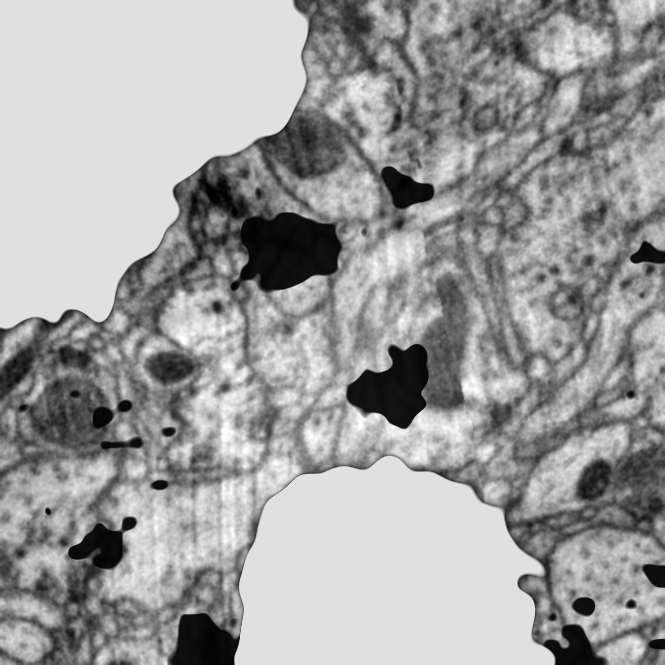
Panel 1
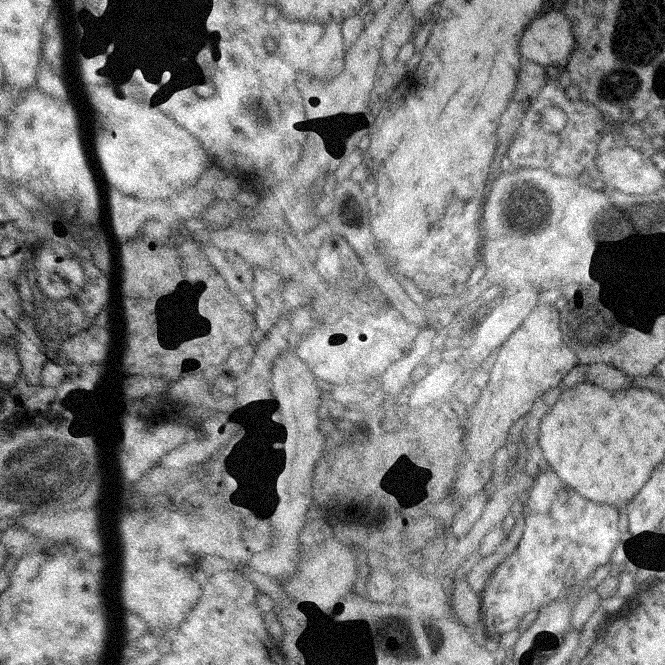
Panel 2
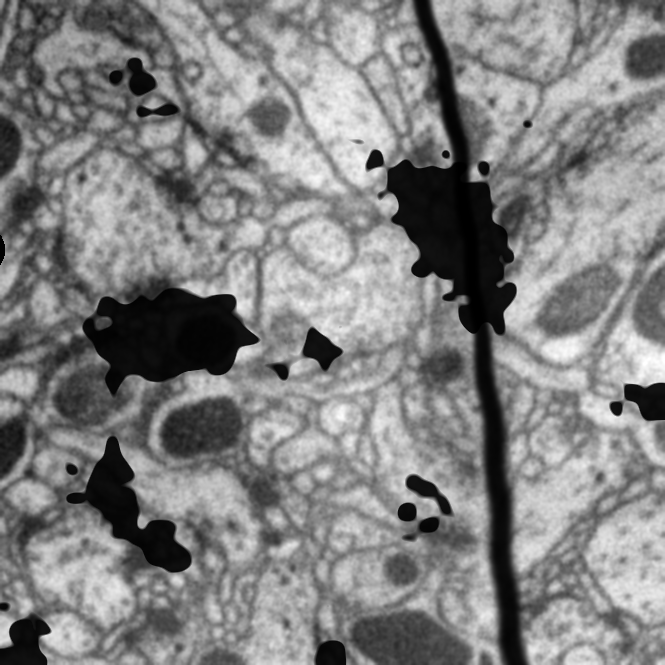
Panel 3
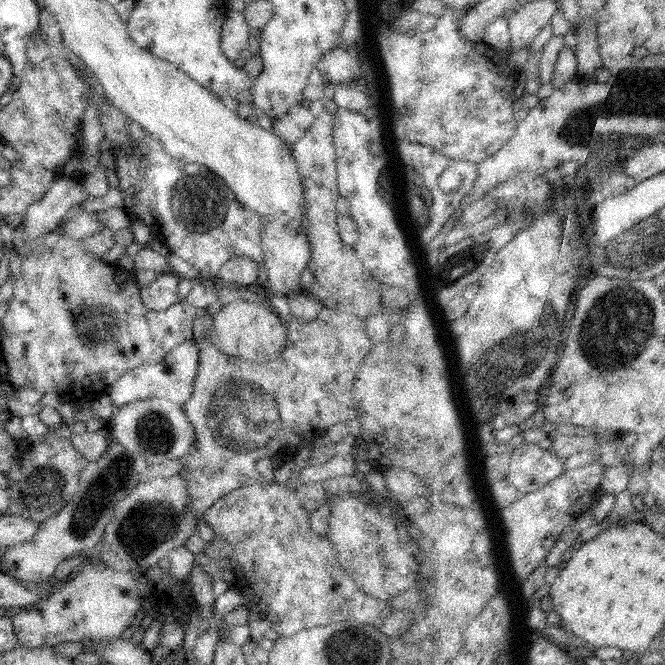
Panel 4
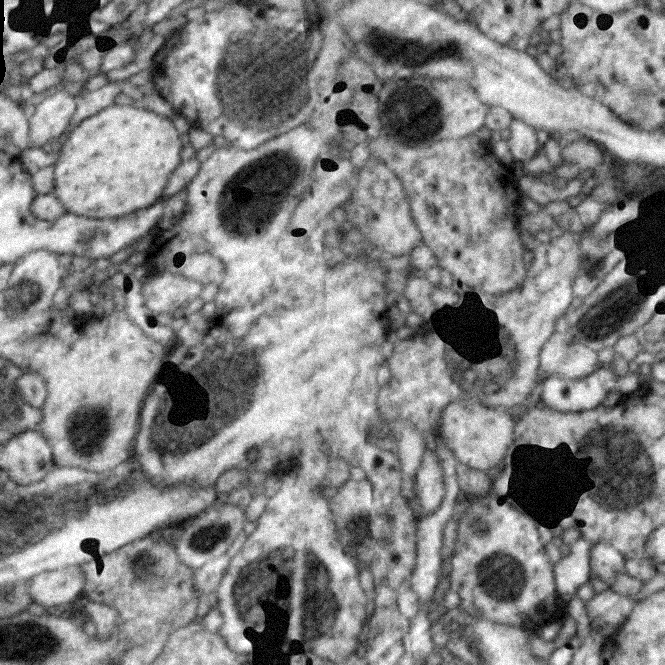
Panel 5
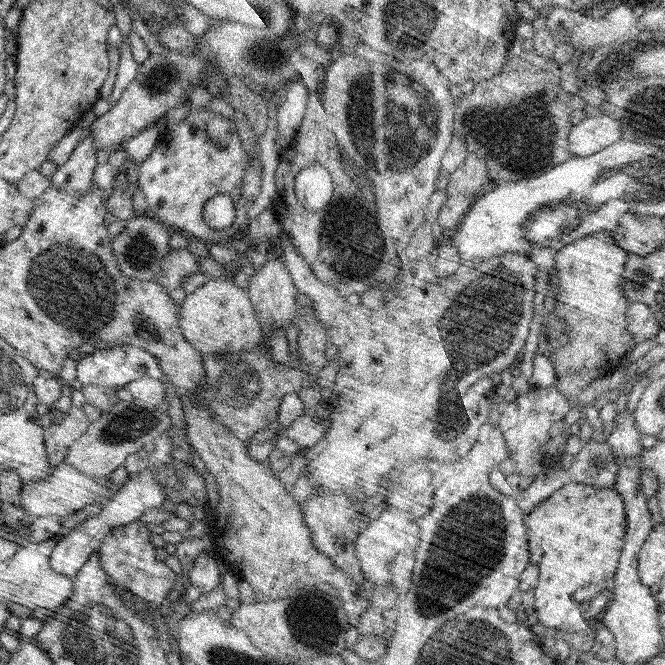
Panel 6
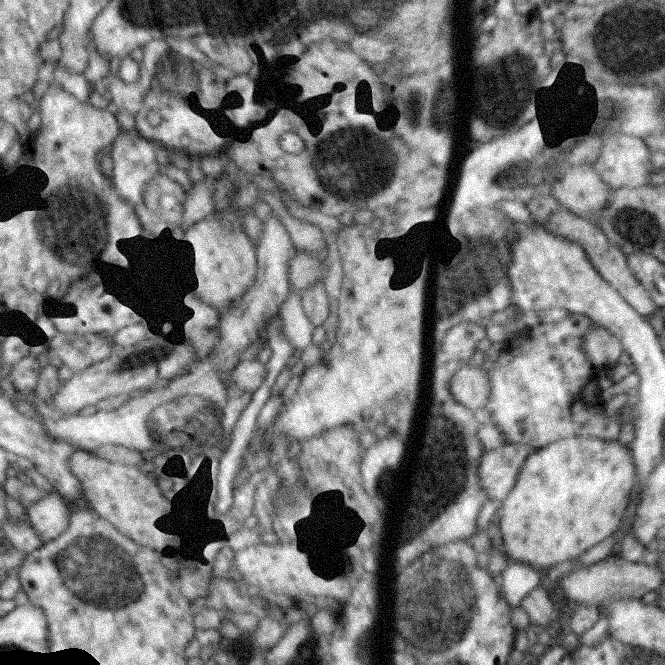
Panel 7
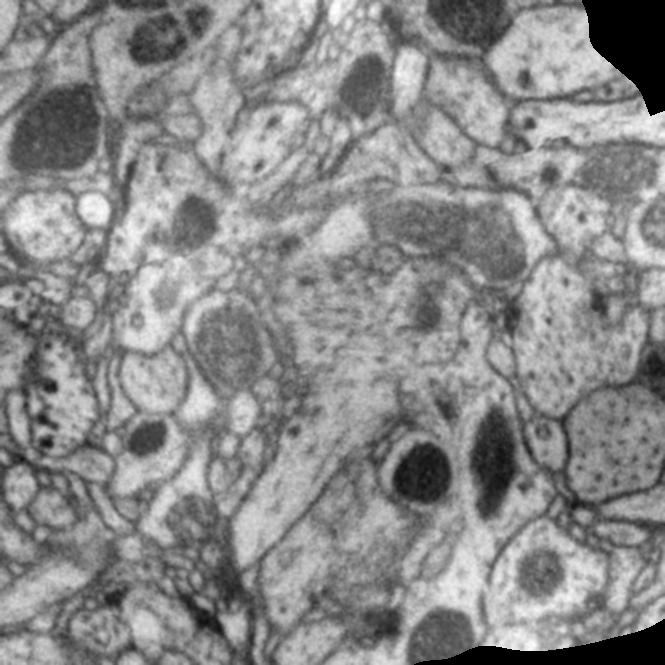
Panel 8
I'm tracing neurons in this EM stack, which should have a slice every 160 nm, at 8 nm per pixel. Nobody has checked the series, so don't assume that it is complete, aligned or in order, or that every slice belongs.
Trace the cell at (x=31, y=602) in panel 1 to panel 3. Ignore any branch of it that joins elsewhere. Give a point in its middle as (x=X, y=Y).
(x=1, y=631)

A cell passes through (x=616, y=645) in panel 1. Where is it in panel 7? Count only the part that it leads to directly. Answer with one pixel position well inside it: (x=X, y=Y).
(x=661, y=503)

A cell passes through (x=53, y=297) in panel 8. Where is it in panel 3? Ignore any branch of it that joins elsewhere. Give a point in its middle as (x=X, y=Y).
(x=217, y=211)

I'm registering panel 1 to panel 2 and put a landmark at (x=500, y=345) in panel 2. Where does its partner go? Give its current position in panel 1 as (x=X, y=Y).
(x=554, y=455)

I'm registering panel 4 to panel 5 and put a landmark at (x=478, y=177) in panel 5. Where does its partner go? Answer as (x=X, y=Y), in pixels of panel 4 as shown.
(x=264, y=597)

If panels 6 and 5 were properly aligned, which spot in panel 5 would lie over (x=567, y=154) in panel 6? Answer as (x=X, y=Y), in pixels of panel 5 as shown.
(x=108, y=557)

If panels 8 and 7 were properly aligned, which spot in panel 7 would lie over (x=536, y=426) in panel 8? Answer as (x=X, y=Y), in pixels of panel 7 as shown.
(x=473, y=457)

